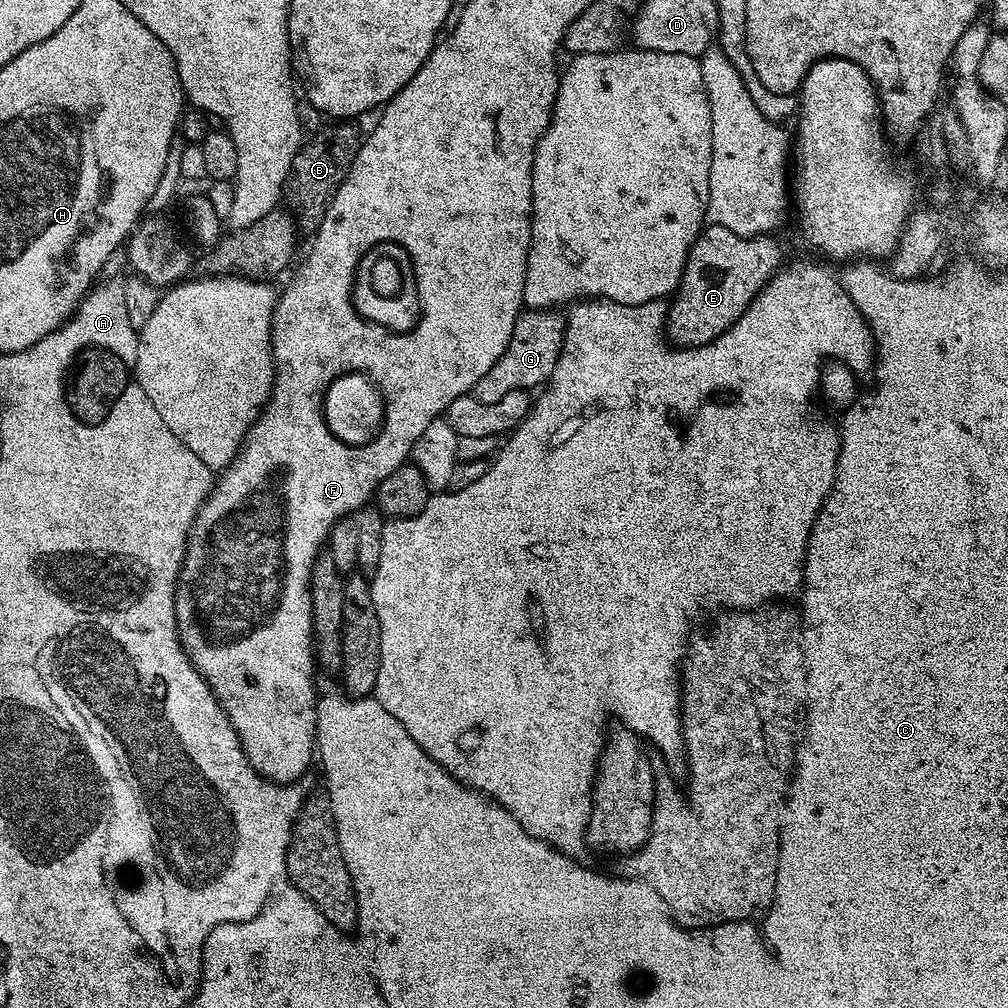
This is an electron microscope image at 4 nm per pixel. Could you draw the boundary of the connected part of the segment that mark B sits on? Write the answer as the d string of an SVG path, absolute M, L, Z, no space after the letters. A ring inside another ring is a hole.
M332 122L329 128L321 130L317 136L312 136L301 143L298 154L290 166L290 175L286 185L286 204L294 210L296 226L301 233L315 233L320 227L322 218L334 202L334 194L338 194L338 186L346 178L350 166L356 157L356 151L362 143L362 132L355 128L352 122Z

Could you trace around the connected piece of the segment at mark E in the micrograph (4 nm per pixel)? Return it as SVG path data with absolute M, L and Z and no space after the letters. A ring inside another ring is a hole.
M708 224L701 231L686 258L686 266L680 284L666 308L666 336L675 347L679 349L697 348L708 344L726 330L730 330L730 326L734 326L734 322L738 322L738 318L742 318L742 314L754 302L756 295L768 284L768 279L775 276L782 267L780 244L772 239L776 238L768 234L739 236L726 230L726 226L721 224Z

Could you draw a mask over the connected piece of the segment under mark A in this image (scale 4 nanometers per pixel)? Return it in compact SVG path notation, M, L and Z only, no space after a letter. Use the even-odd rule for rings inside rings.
M103 280L80 301L80 307L73 312L72 319L56 331L59 336L64 336L64 365L68 369L71 369L85 348L110 350L110 354L122 358L122 362L129 366L135 365L138 358L140 334L134 322L130 322L130 313L126 311L124 280Z

